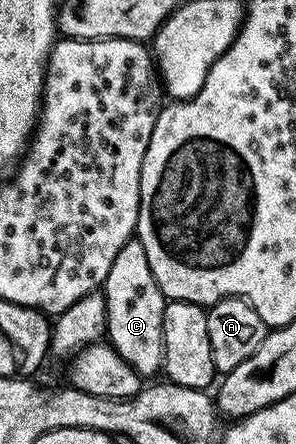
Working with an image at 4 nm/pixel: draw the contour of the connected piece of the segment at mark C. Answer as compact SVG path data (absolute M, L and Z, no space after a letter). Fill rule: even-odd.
M137 239L129 240L121 251L117 251L117 259L113 259L113 267L109 267L109 275L101 286L104 299L107 300L107 336L112 349L132 365L140 375L159 373L163 359L163 307L165 298L157 279L153 279L153 271L149 267L149 259L145 259L145 247Z

